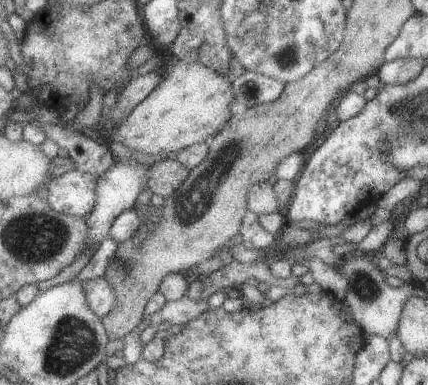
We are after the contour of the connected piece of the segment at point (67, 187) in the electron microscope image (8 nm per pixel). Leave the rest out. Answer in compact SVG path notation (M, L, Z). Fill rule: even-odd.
M73 170L54 178L49 183L48 201L58 212L88 219L97 207L99 177Z

